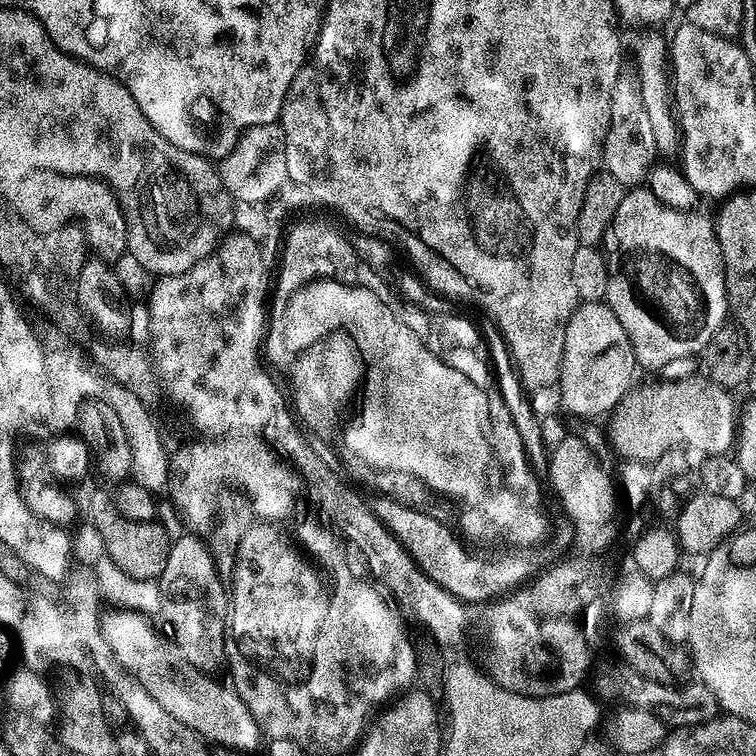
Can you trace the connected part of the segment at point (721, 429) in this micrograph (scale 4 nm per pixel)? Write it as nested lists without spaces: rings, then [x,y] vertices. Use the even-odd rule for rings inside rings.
[[[703,374],[687,376],[681,380],[656,382],[656,385],[646,388],[633,387],[628,395],[621,398],[619,406],[613,408],[610,413],[612,444],[618,451],[634,460],[649,462],[659,460],[661,456],[669,453],[675,444],[689,444],[705,457],[731,453],[738,435],[738,408],[736,412],[732,396],[733,393],[729,389],[718,386]]]

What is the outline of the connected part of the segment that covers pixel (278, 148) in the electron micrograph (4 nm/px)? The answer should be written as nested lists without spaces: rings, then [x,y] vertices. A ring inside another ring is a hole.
[[[279,123],[254,126],[241,132],[234,150],[230,150],[230,154],[226,154],[224,159],[219,161],[218,171],[224,183],[224,188],[231,194],[233,201],[244,206],[260,206],[272,200],[276,192],[284,184],[289,183],[288,171],[286,170],[286,142],[284,141],[284,132],[280,129]]]

